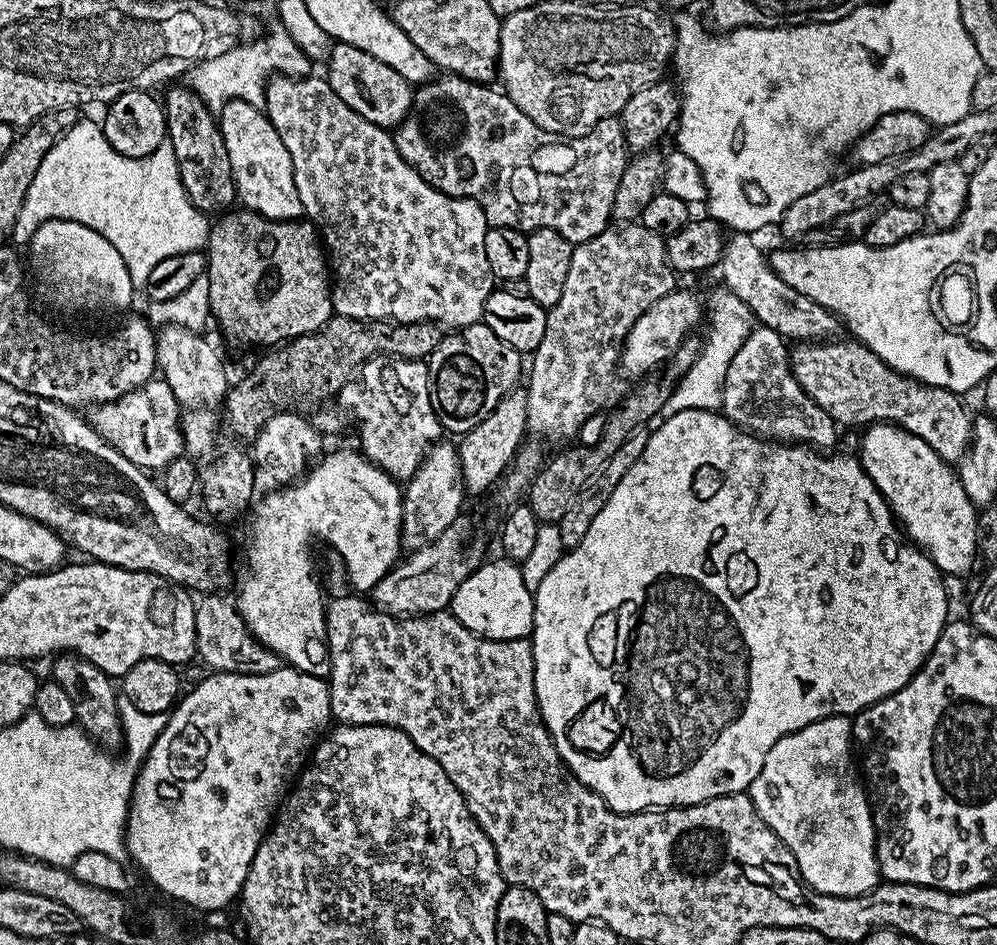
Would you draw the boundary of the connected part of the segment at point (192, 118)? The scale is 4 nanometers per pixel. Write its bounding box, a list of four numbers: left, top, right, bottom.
[162,86,237,214]

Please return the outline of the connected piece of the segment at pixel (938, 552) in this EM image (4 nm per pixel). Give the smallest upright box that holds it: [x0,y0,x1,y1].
[858,422,978,576]

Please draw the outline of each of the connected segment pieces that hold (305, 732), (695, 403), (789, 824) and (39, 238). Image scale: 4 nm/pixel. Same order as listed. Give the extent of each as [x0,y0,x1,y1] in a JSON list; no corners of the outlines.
[[126,666,333,912],[664,286,754,416],[747,716,881,896],[26,220,134,312]]

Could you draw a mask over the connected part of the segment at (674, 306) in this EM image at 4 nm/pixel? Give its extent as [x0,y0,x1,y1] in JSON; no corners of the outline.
[619,286,702,378]

